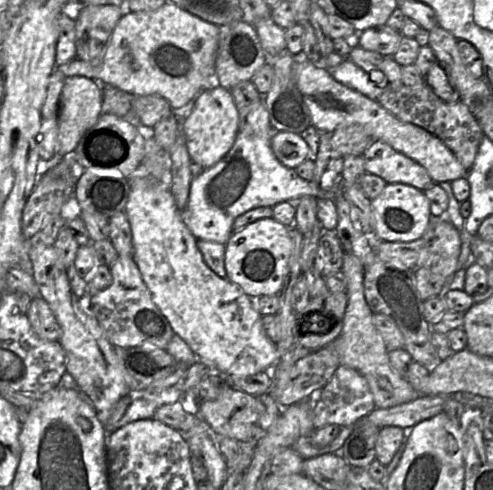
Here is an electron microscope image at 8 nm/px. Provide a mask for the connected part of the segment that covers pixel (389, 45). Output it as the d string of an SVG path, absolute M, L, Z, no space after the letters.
M382 25L369 28L357 34L357 45L384 56L393 56L400 44L402 34L390 26Z

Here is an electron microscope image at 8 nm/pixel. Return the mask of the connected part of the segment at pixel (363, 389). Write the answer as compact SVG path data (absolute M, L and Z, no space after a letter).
M339 366L331 379L321 389L321 391L318 392L314 397L309 398L315 399L315 409L313 411L312 419L313 427L315 430L328 424L335 424L340 427L355 425L356 423L358 423L358 421L360 421L362 418L376 409L376 404L374 402L374 398L370 391L370 387L366 378L357 370L349 366Z

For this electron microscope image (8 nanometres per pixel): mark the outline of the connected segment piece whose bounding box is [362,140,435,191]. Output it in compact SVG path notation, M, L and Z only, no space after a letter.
M382 140L373 141L362 155L365 171L387 183L404 183L425 191L433 183L427 170Z

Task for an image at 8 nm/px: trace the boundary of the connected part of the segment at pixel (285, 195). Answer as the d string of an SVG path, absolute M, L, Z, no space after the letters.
M268 129L264 135L246 137L237 133L235 142L228 153L212 167L192 178L188 203L184 213L185 223L197 239L197 247L209 268L222 278L226 278L225 244L233 231L236 217L250 209L288 201L297 202L309 195L334 201L340 190L320 190L314 181L299 177L295 169L281 164L271 148L271 137L275 133Z

